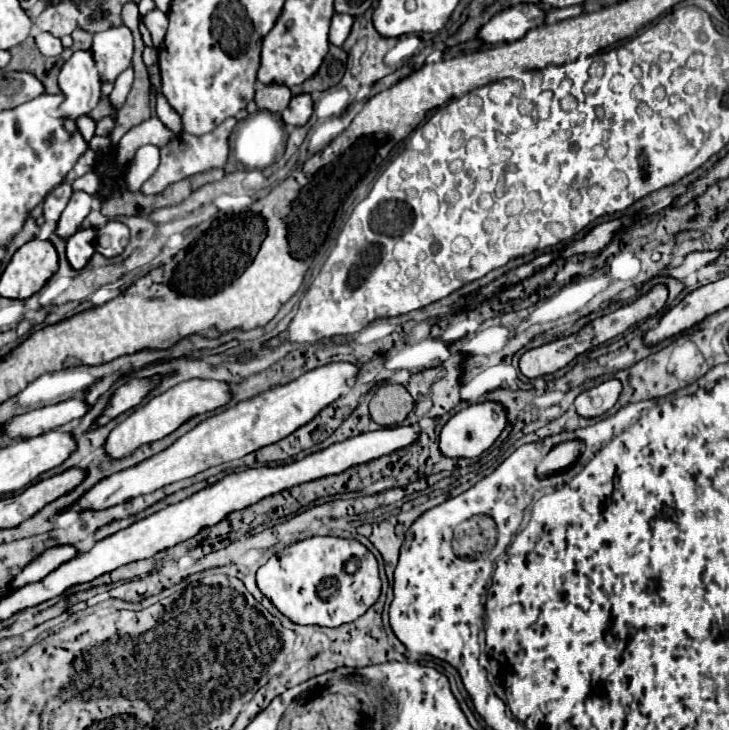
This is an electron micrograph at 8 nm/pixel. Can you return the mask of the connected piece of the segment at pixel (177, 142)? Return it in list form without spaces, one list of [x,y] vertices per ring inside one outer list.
[[[231,117],[225,123],[221,123],[221,127],[215,127],[211,133],[207,133],[203,137],[177,135],[169,145],[165,145],[161,149],[161,163],[159,163],[155,175],[149,181],[143,183],[141,193],[143,195],[157,195],[175,181],[189,179],[193,175],[209,171],[209,169],[223,169],[223,165],[227,161],[227,155],[229,155],[229,135],[231,135],[231,129],[235,127],[235,123],[237,121]]]

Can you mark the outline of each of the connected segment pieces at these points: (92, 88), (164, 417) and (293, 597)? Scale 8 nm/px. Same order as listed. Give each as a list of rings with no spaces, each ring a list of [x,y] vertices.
[[[77,51],[63,65],[59,73],[59,89],[65,101],[57,109],[57,117],[73,119],[87,115],[97,103],[101,93],[101,81],[97,79],[97,69],[93,67],[93,55],[89,51]]]
[[[189,379],[185,383],[179,383],[171,389],[167,389],[165,393],[151,397],[145,405],[139,405],[123,423],[119,423],[107,437],[107,443],[105,443],[107,453],[113,459],[123,459],[123,457],[131,455],[135,449],[139,449],[141,445],[167,437],[179,425],[183,425],[187,419],[191,419],[199,413],[205,413],[205,411],[213,411],[225,403],[229,403],[229,385],[227,383],[213,383],[213,381],[205,381],[205,379]]]
[[[311,537],[275,553],[257,571],[259,591],[293,623],[339,627],[361,617],[381,593],[375,555],[355,539]]]

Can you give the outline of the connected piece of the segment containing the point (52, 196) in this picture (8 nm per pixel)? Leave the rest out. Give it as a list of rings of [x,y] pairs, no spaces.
[[[61,183],[53,191],[49,191],[49,195],[43,201],[43,217],[47,223],[59,219],[61,211],[65,209],[65,205],[71,199],[71,193],[73,193],[73,189],[69,183]]]

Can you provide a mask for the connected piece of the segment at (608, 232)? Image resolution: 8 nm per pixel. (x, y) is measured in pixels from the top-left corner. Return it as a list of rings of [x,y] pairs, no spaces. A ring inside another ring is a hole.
[[[625,217],[623,219],[617,219],[617,221],[595,225],[583,239],[573,241],[559,257],[571,257],[571,255],[579,255],[579,253],[595,253],[595,251],[601,251],[611,241],[613,233],[617,233],[623,227],[623,223],[625,223]]]

